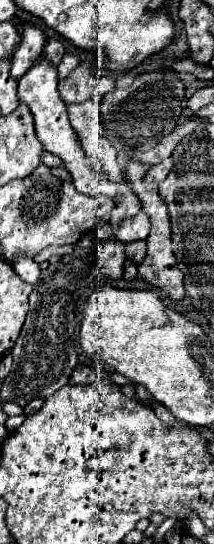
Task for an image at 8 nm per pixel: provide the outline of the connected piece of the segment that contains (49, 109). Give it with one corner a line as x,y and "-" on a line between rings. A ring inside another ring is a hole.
41,56
39,60
35,60
35,64
19,78
19,100
25,102
35,118
35,132
37,132
37,138
39,142
43,144
43,148
55,156
59,156
63,162
65,162
65,168
67,172
71,174
73,178
73,184
79,192
87,192
87,194
93,194
93,196
99,196
99,194
113,194
109,192
103,184
105,184
105,176
97,170
93,170
89,158
85,156
85,150
81,148
77,136
75,136
75,130
71,128
69,124
69,118
67,118
67,110
65,110
65,102
63,98
59,96
57,92
57,68
45,58

